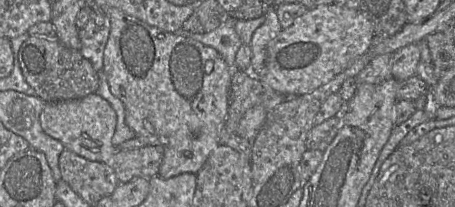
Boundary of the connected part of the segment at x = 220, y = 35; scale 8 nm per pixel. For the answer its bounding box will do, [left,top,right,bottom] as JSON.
[175,16,243,68]

